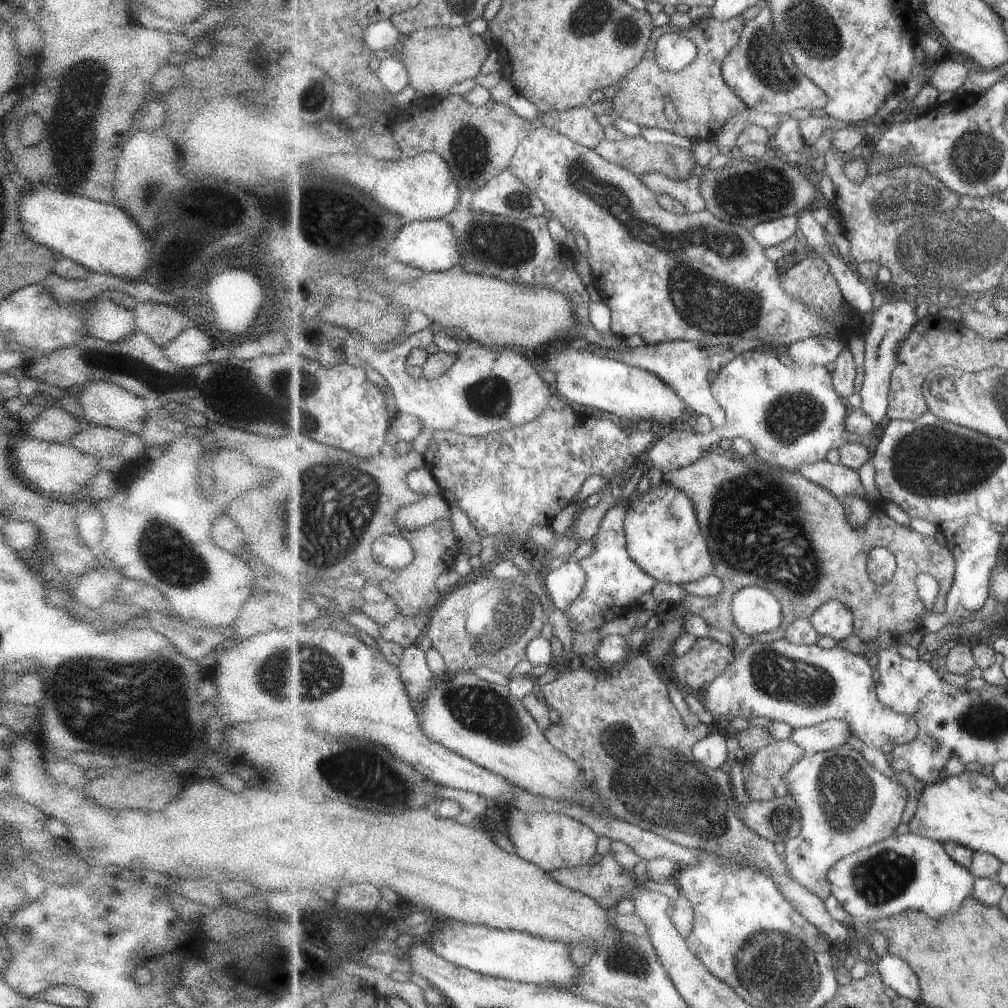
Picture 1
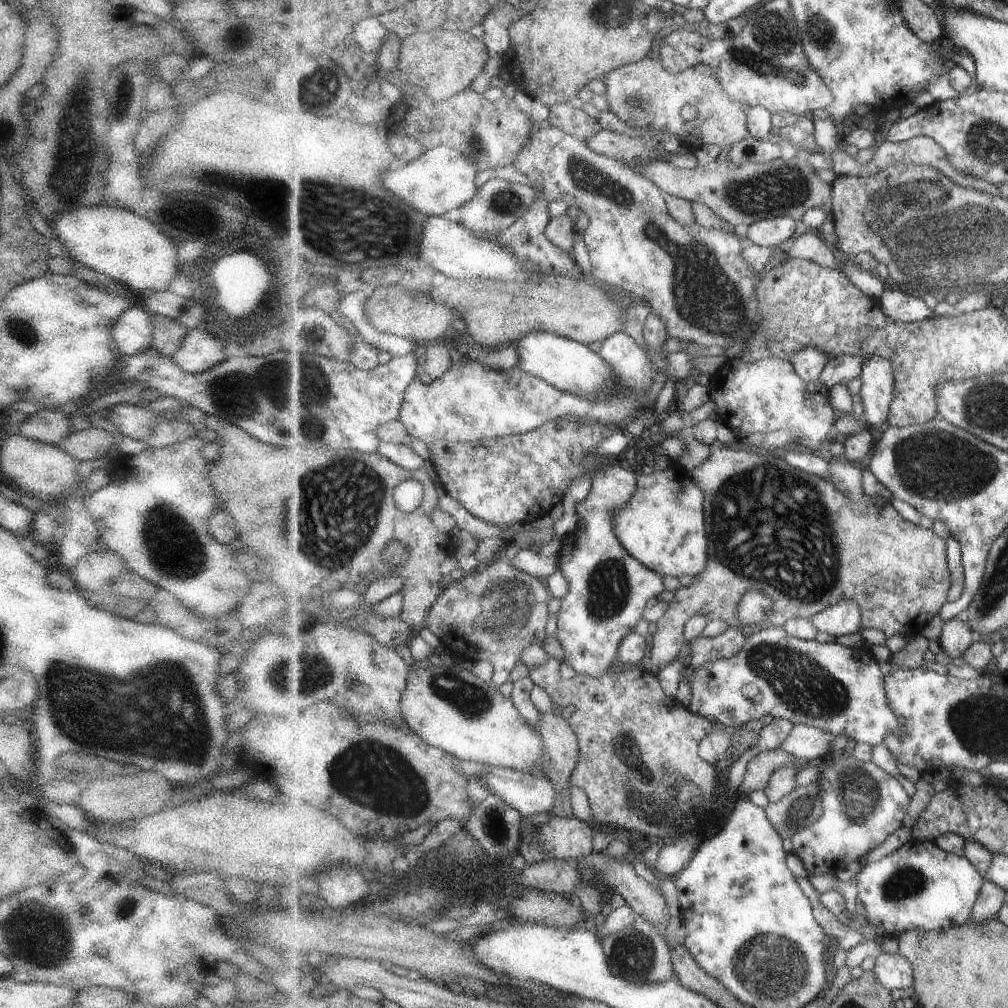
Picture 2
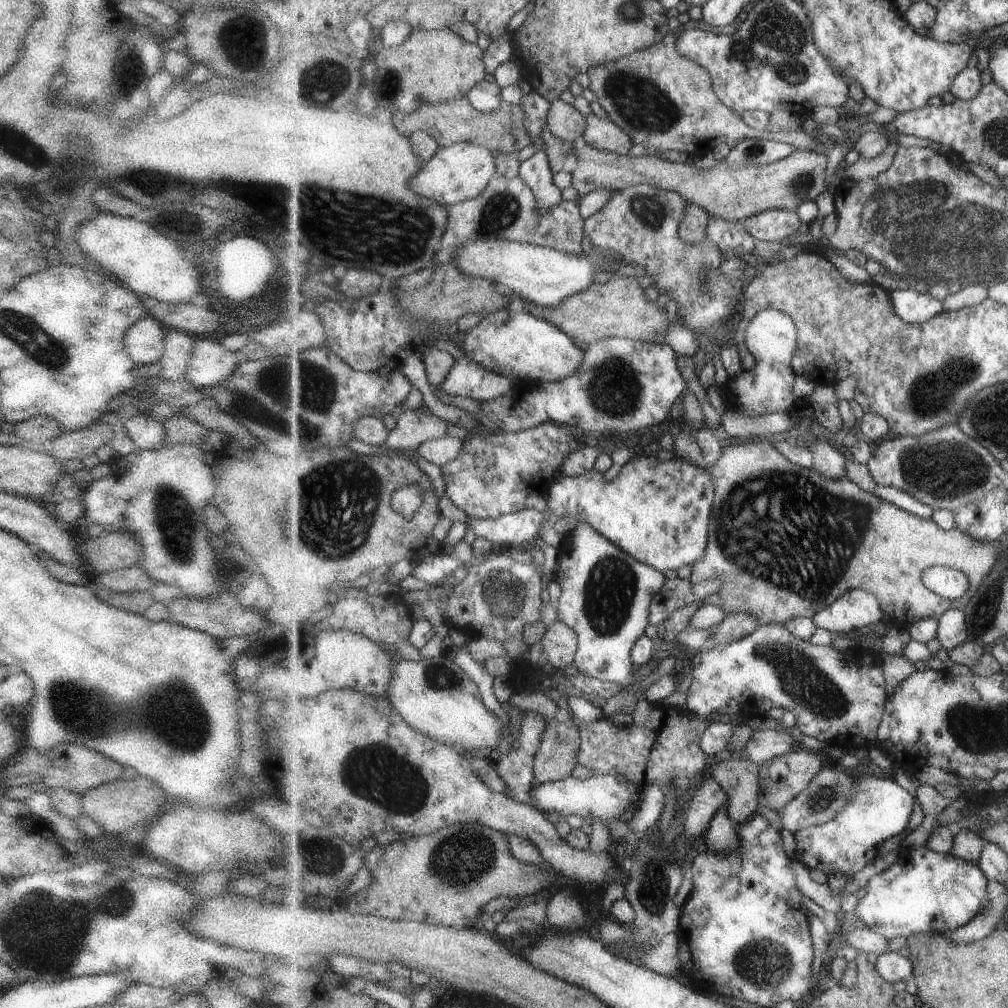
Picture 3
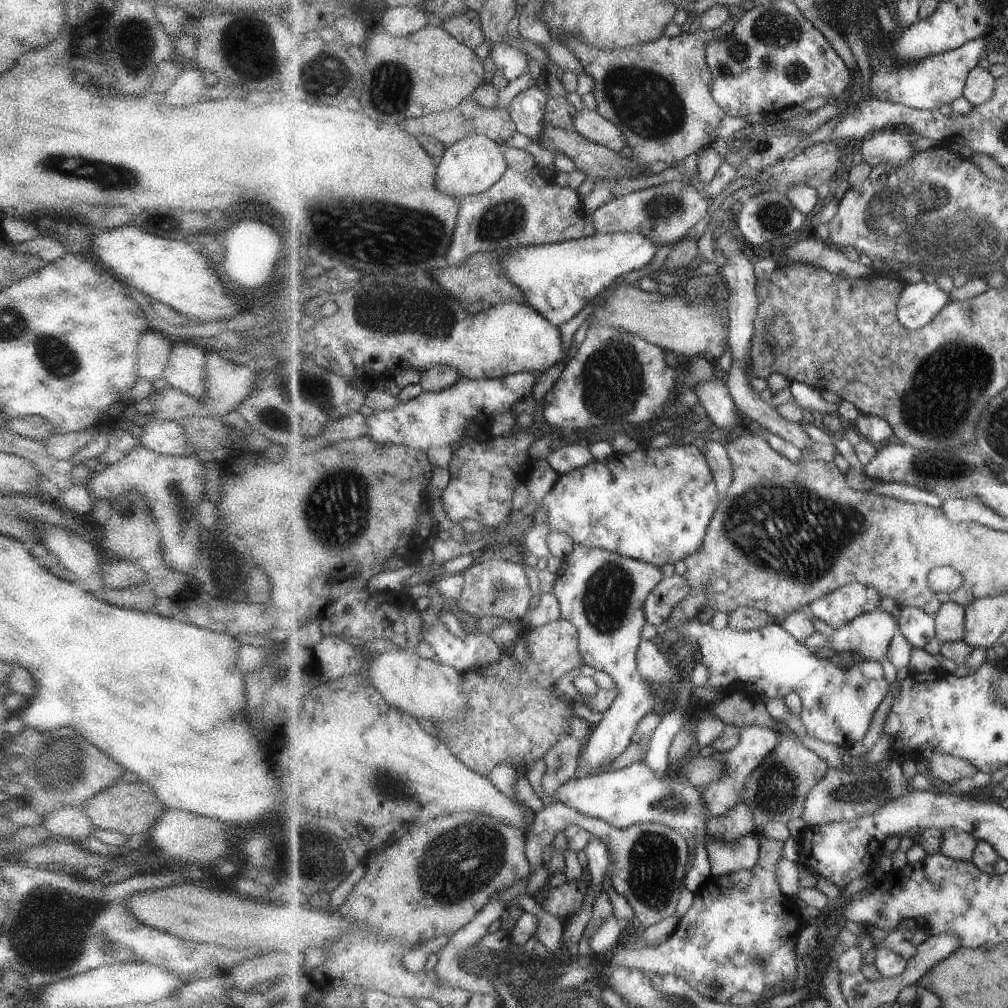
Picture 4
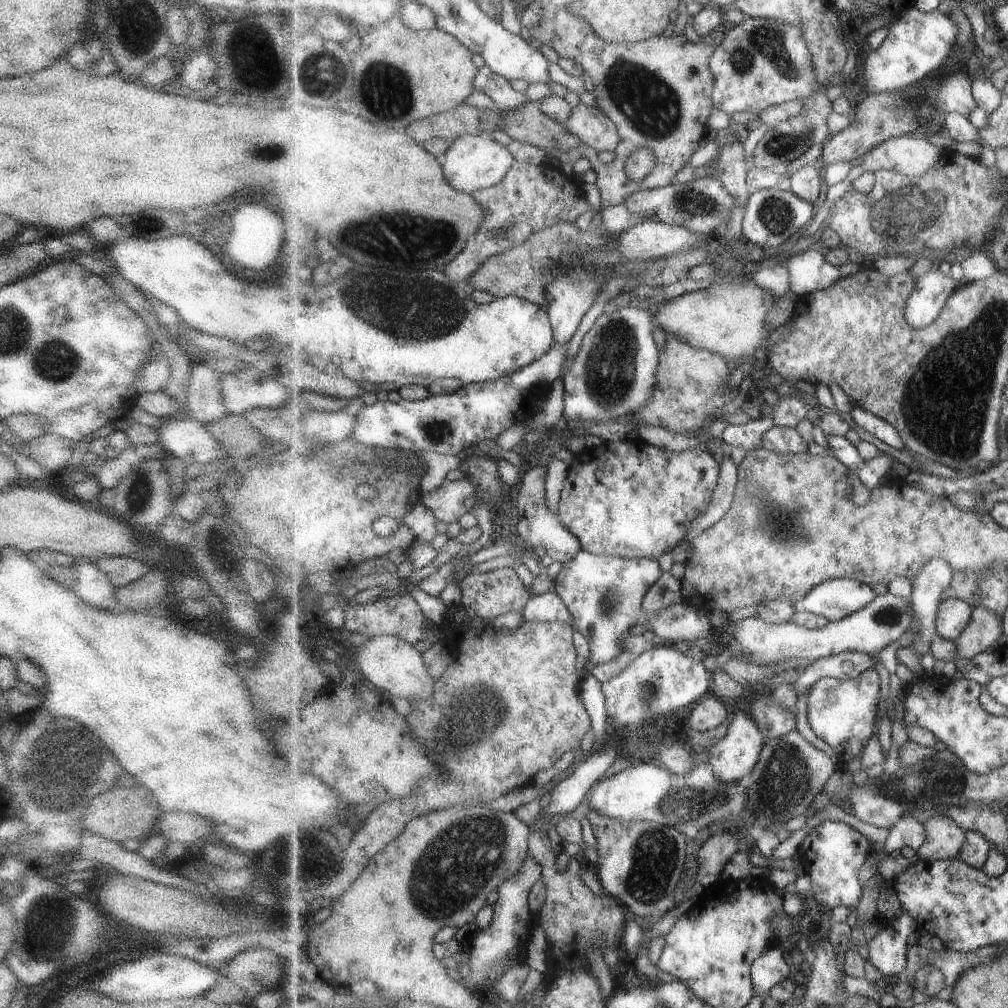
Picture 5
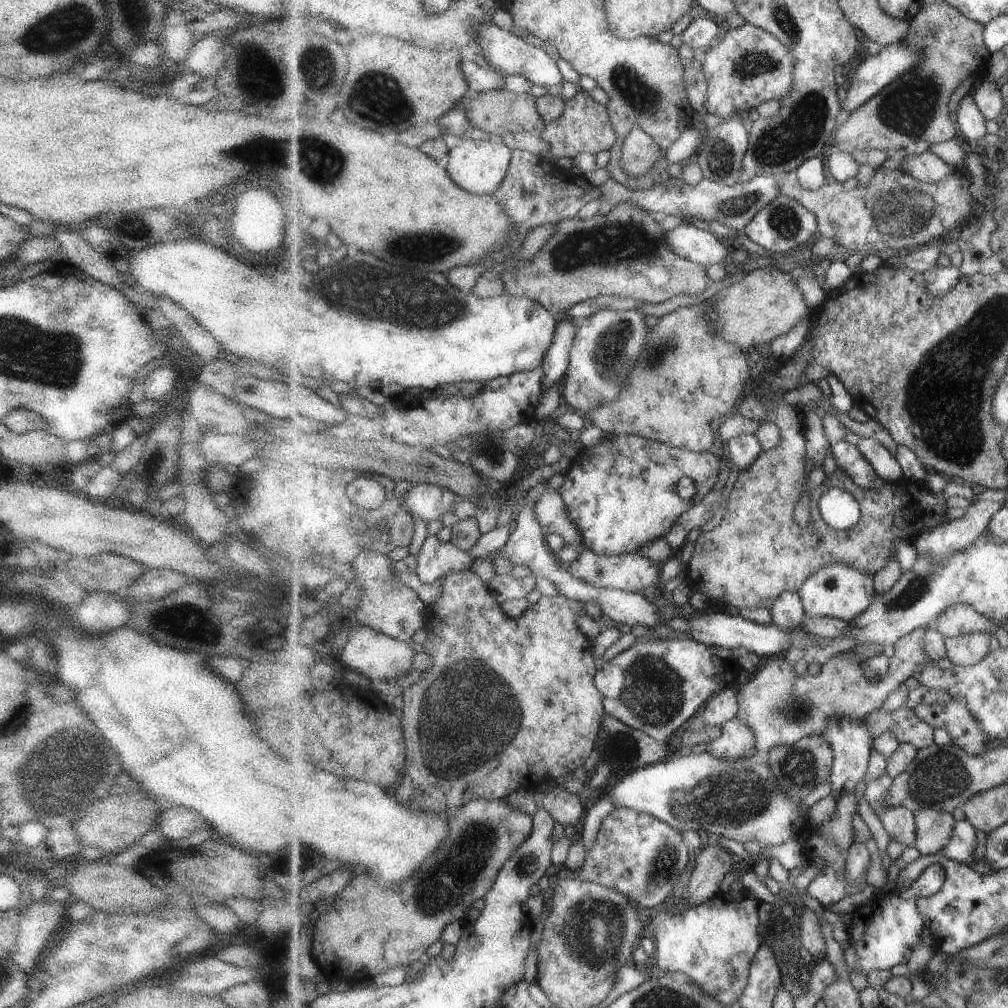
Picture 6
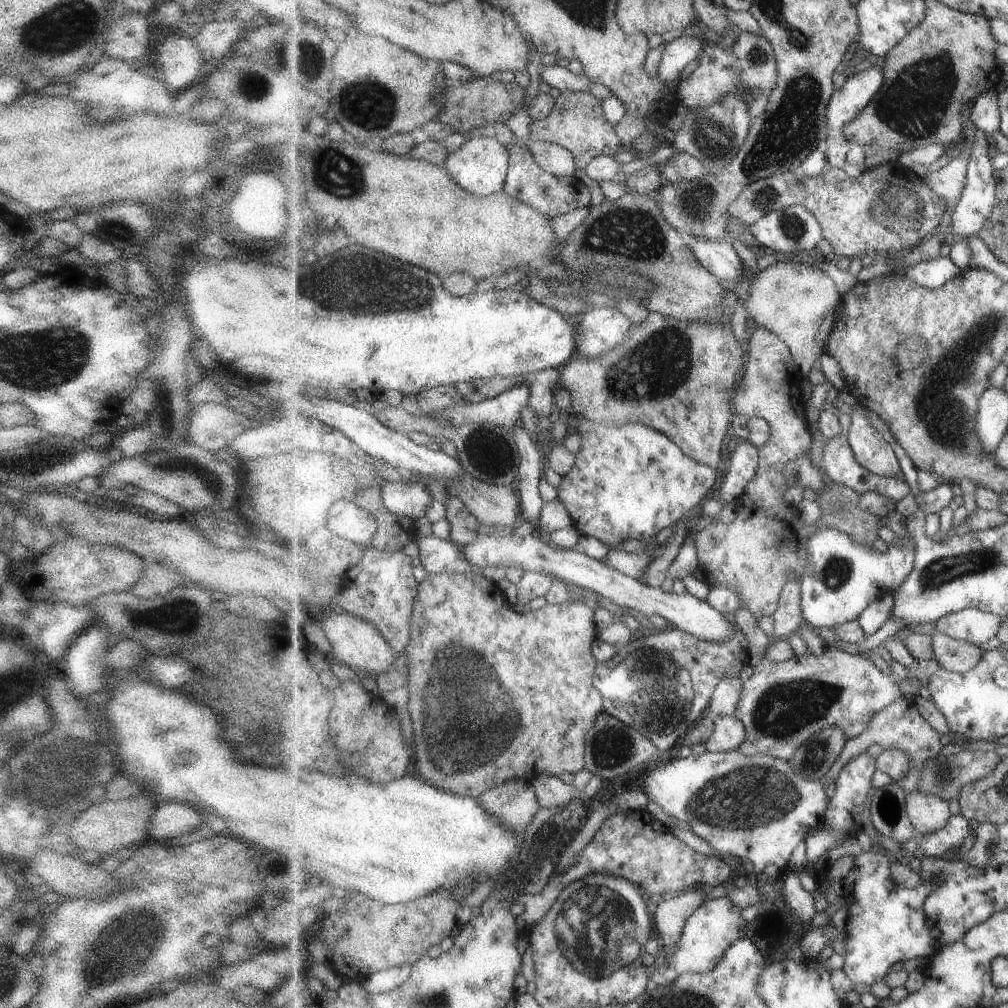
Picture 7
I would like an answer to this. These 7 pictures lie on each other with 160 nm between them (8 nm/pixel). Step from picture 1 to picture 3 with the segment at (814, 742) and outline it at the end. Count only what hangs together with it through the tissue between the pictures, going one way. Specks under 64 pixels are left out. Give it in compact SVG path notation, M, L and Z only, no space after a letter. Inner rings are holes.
M757 729L753 738L743 748L745 750L743 760L751 760L757 766L766 765L773 758L787 754L797 746L799 746L797 738L789 732Z

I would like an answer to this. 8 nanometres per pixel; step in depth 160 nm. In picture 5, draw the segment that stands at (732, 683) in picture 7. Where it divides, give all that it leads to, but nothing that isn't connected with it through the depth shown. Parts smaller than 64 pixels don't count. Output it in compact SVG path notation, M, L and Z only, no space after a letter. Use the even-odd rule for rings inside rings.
M711 693L707 700L703 700L693 709L689 720L694 730L706 732L722 726L729 718L726 702Z

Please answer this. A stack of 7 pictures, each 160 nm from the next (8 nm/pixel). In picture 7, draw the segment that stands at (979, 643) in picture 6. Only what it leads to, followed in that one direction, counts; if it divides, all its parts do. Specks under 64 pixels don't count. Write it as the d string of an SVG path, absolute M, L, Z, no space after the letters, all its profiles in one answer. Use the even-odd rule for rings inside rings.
M933 630L934 658L940 667L964 673L977 666L983 658L986 646L954 639L941 631Z

